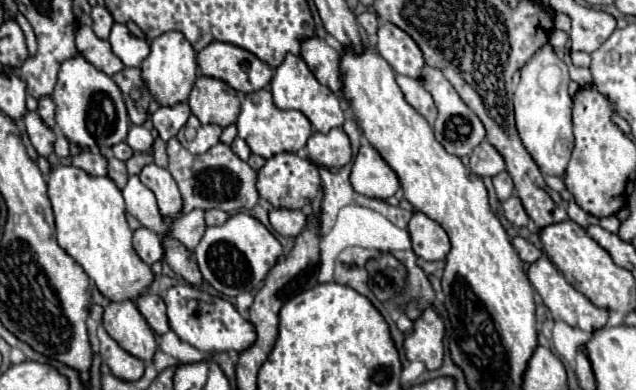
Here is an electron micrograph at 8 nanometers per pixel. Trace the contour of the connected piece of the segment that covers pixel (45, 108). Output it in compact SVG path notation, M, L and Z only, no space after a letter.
M41 96L39 98L39 108L37 108L39 116L43 118L43 122L47 126L55 126L55 102L51 100L51 96Z

